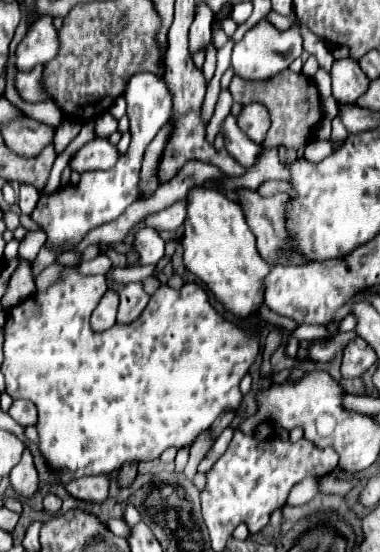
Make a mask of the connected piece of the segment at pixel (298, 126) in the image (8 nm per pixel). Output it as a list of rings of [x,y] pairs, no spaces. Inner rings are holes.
[[[283,70],[281,74],[261,80],[261,82],[251,82],[243,80],[239,76],[233,76],[231,86],[229,86],[233,100],[239,104],[249,104],[249,102],[261,102],[271,116],[271,128],[265,136],[263,146],[265,148],[293,148],[297,150],[301,144],[309,142],[313,132],[317,130],[319,122],[323,120],[323,110],[321,110],[321,96],[317,92],[317,86],[311,78],[303,74],[295,74],[291,70]]]

